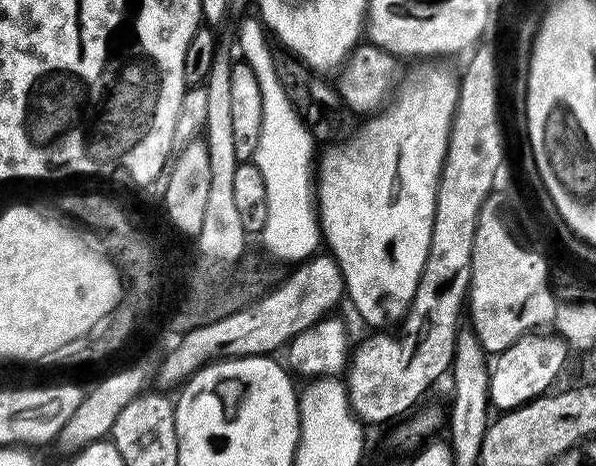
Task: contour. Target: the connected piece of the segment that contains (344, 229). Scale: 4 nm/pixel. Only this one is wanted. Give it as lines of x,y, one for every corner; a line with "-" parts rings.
424,59
416,64
420,63
409,71
405,81
403,78
399,82
396,102
394,97
391,103
371,114
365,120
368,122
357,131
352,145
329,144
332,146
318,157
314,197
318,202
320,232
330,247
331,255
340,265
347,300
352,300
361,319
373,325
371,328
376,331
399,326
416,293
430,247
436,192
459,99
460,87
456,73
452,74
444,65
435,65
436,61
432,59

